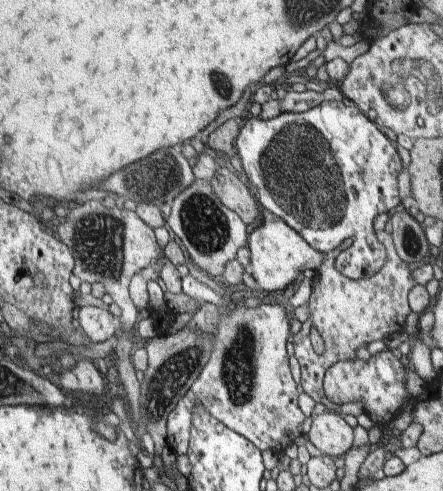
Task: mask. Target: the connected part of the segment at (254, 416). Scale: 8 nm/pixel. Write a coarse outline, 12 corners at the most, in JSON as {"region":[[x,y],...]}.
{"region":[[223,311],[198,379],[171,410],[186,455],[193,410],[283,452],[305,416],[289,314]]}

